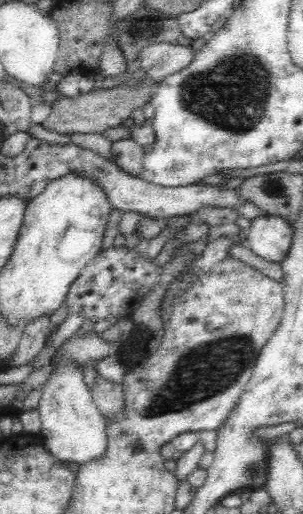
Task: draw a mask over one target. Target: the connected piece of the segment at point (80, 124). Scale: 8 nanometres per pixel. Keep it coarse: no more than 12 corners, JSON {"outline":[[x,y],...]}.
{"outline":[[159,84],[59,97],[40,125],[71,135],[121,126]]}

